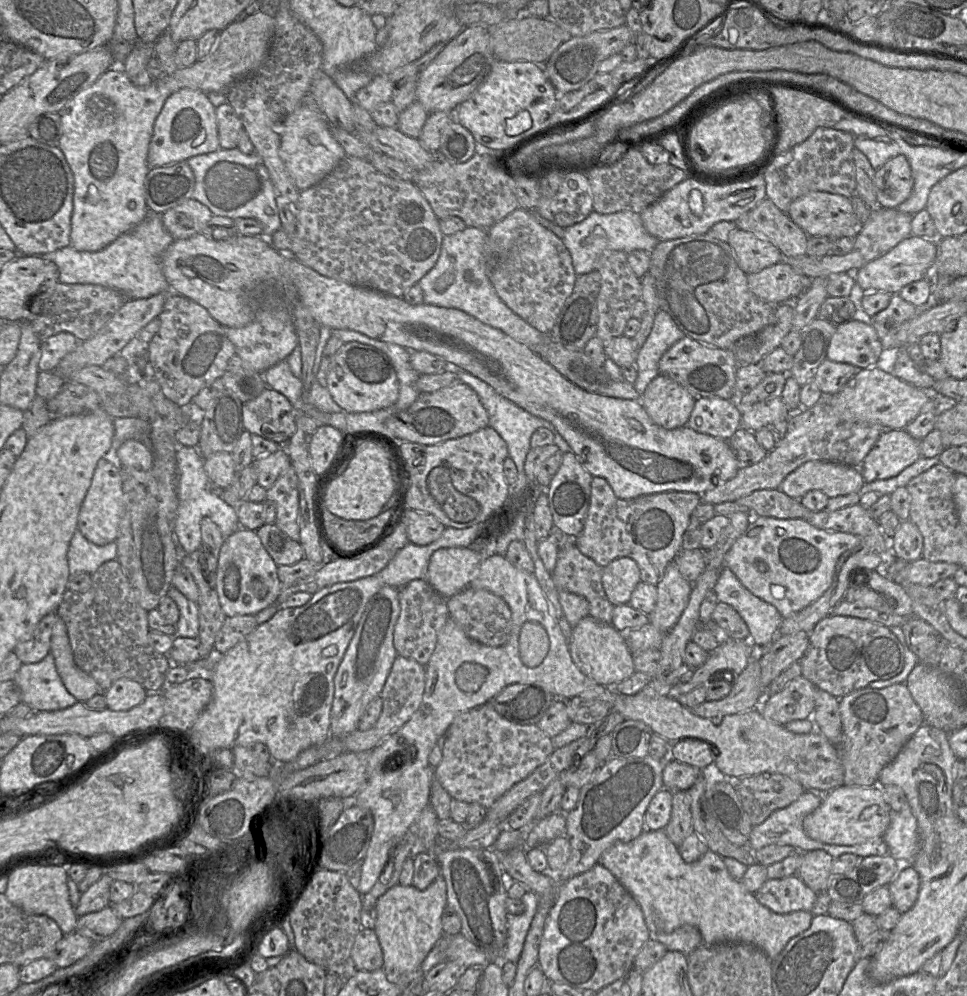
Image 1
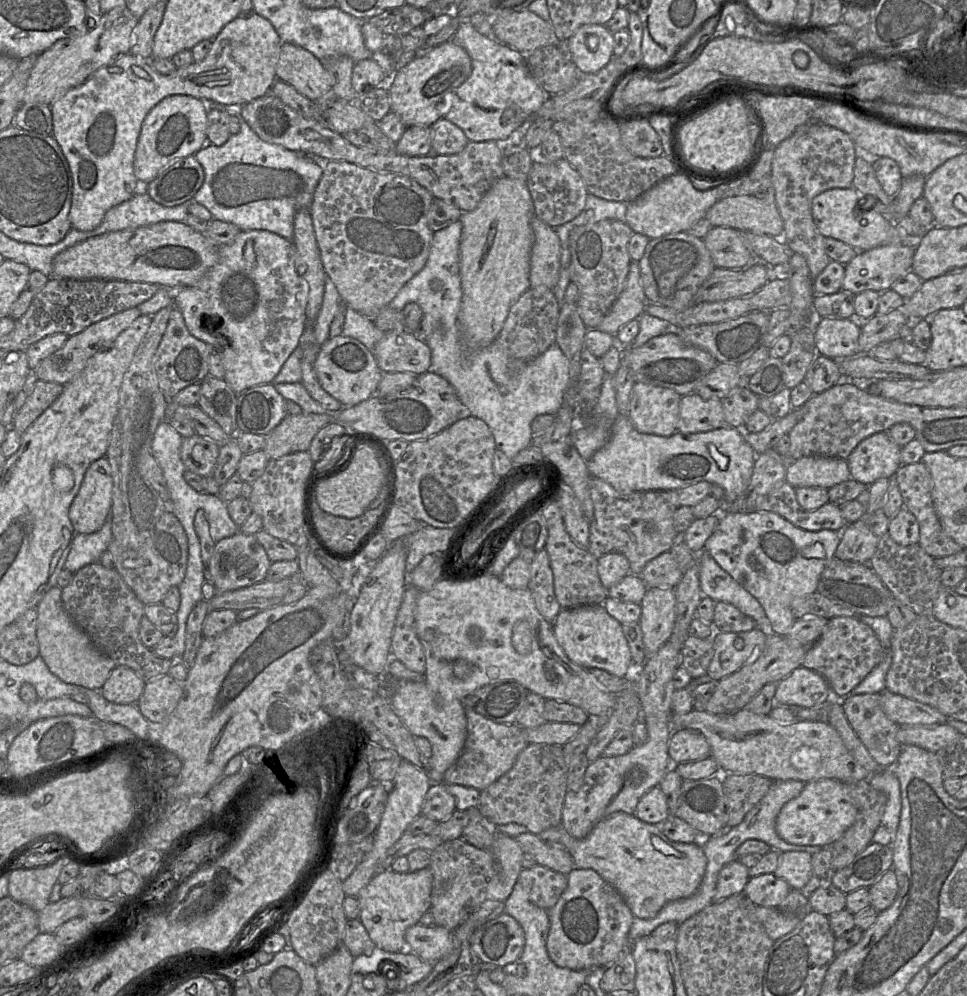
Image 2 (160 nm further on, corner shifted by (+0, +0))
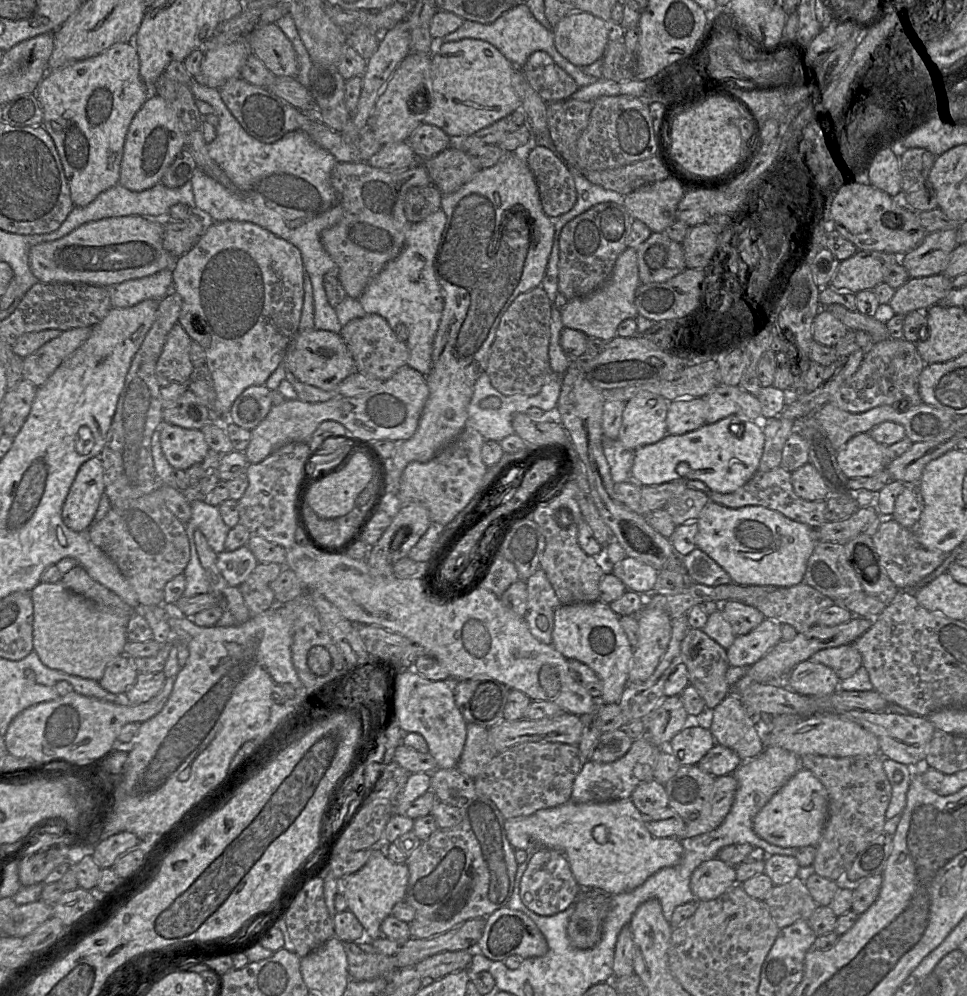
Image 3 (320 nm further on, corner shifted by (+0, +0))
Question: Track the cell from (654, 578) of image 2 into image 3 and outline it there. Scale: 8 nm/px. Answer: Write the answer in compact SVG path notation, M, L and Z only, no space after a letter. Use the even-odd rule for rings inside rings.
M626 556L610 567L610 572L623 582L627 590L642 596L656 592L658 571L635 558Z

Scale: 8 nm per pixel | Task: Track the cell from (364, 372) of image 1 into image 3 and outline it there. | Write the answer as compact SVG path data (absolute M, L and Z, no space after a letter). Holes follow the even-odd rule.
M327 330L299 331L288 346L283 365L301 382L335 392L338 385L349 375L358 372L354 359L340 334Z

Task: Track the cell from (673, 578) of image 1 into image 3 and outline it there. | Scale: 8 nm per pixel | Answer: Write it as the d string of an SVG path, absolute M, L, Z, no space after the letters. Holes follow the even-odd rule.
M643 607L637 620L639 637L633 648L628 683L643 682L653 674L672 634L672 619L660 608Z

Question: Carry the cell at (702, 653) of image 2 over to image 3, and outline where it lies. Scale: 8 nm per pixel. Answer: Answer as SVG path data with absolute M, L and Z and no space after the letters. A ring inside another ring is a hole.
M689 628L681 642L681 660L687 668L690 684L698 690L708 710L715 708L731 693L732 686L726 680L726 672L730 667L726 650L702 629Z

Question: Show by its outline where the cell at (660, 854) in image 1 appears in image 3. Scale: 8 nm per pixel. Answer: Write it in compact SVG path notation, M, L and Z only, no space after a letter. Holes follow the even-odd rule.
M631 799L606 803L569 800L529 816L505 819L505 831L514 850L549 848L561 852L580 887L600 890L607 895L635 889L658 870L677 865L684 851L677 837L653 836L644 826L642 813Z

